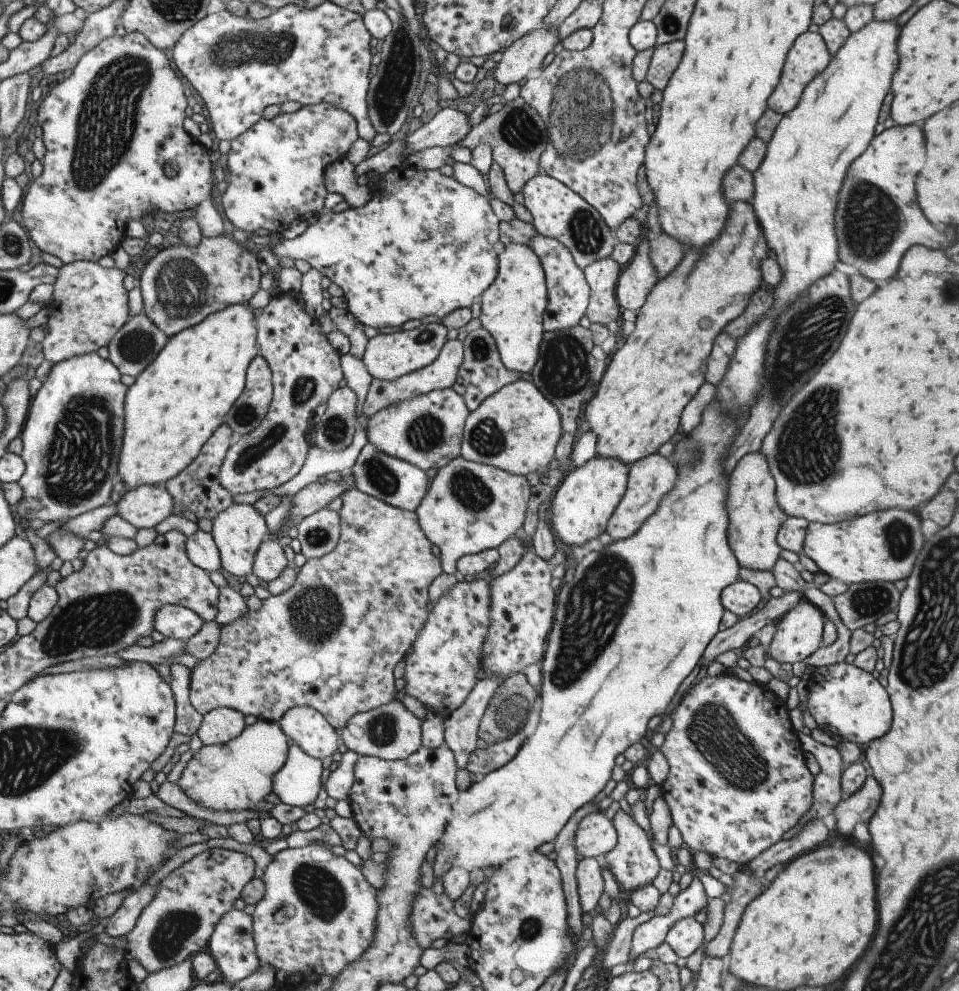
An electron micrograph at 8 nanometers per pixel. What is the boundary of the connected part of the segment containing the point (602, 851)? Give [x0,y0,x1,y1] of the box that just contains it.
[575,812,618,859]

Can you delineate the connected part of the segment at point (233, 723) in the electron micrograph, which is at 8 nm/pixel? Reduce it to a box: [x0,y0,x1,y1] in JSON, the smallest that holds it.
[197,707,245,745]

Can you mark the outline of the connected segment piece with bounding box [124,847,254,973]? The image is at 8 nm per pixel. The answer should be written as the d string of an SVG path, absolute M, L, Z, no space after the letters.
M216 847L194 856L190 861L172 871L165 879L161 881L157 891L155 892L154 898L142 909L134 928L126 935L127 944L124 949L126 950L128 959L134 958L134 960L138 960L138 962L144 966L148 973L153 973L161 968L170 968L175 964L184 962L184 960L191 956L192 952L196 952L198 954L199 952L206 950L208 941L212 936L215 926L220 922L220 919L224 916L224 914L234 909L234 902L236 902L238 898L241 898L242 889L253 878L254 860L246 853Z

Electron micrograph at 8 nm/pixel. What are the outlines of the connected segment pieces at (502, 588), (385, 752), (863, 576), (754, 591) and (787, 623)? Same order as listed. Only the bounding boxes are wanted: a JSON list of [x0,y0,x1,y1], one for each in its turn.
[[481,550,557,678],[342,699,421,761],[803,508,924,586],[721,579,762,619],[769,598,825,663]]

